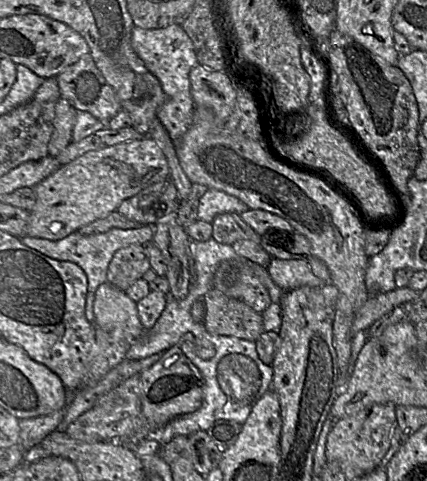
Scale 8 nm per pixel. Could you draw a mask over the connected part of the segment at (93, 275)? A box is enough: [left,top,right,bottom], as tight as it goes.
[21,225,154,302]

